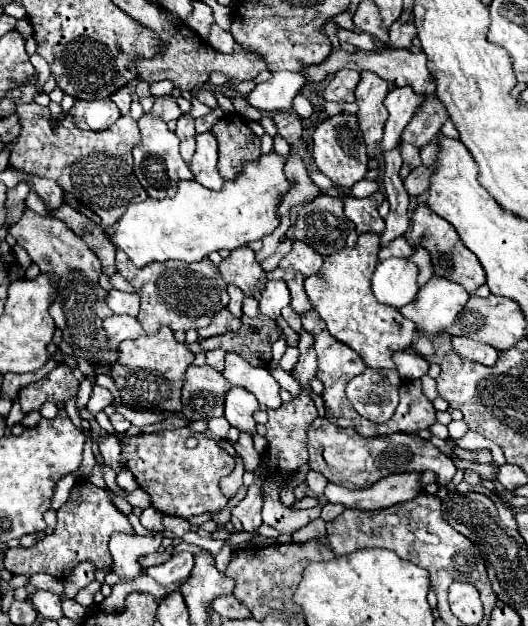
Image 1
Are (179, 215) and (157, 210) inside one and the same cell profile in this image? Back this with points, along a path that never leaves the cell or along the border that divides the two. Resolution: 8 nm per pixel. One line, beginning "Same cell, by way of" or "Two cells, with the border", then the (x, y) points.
Same cell, by way of (168, 215)

